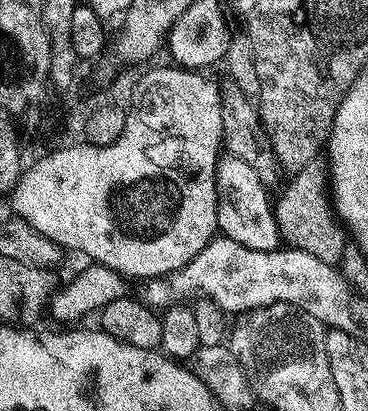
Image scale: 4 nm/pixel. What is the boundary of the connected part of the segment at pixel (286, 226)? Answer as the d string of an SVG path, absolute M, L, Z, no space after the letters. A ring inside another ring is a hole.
M322 158L309 161L305 169L294 172L290 176L287 188L276 198L273 203L275 220L279 226L280 240L287 247L296 247L317 261L325 261L337 265L345 258L343 251L349 247L349 235L341 226L329 194L329 167Z

